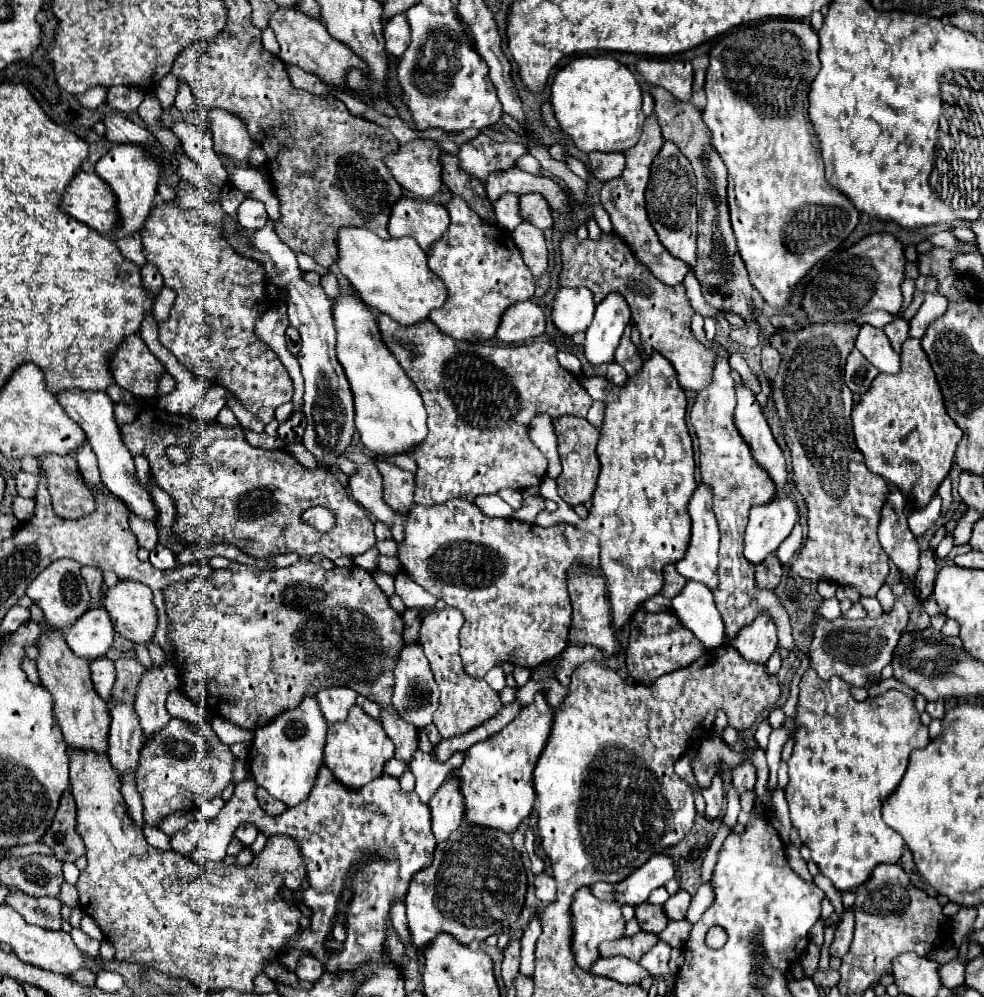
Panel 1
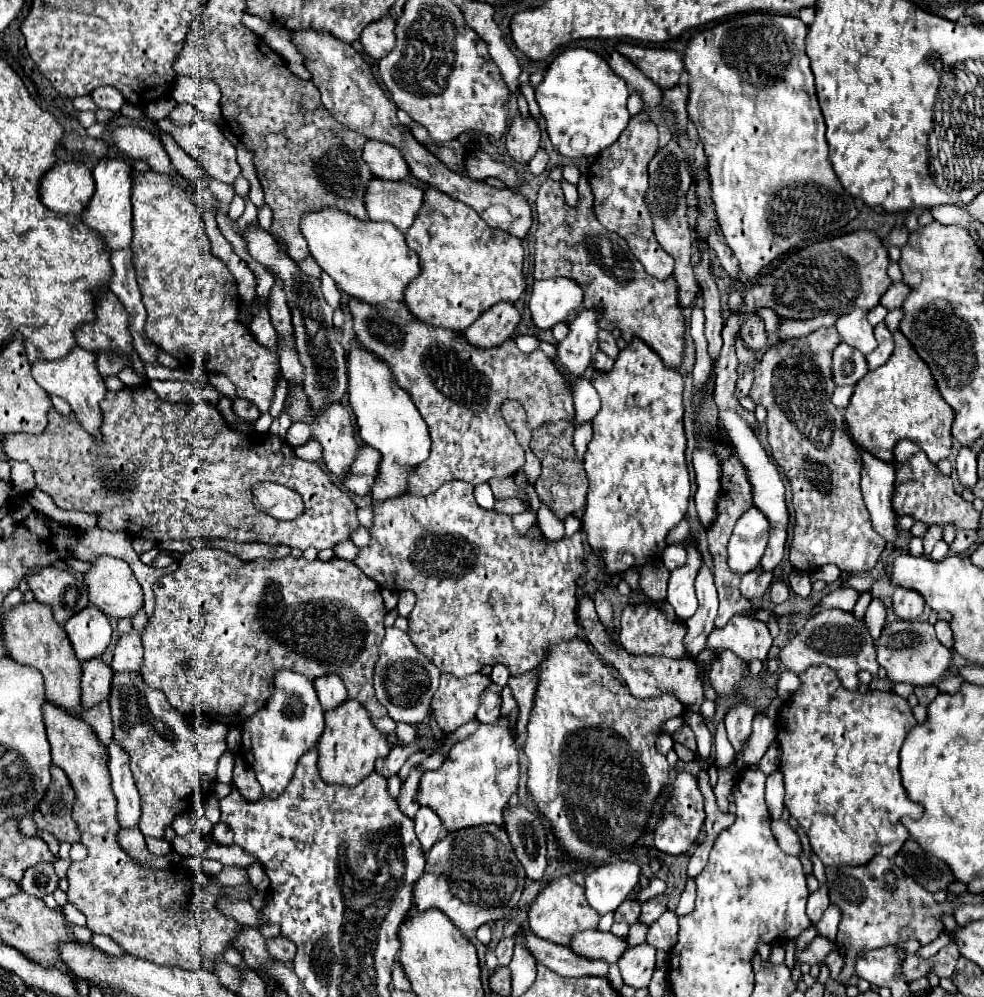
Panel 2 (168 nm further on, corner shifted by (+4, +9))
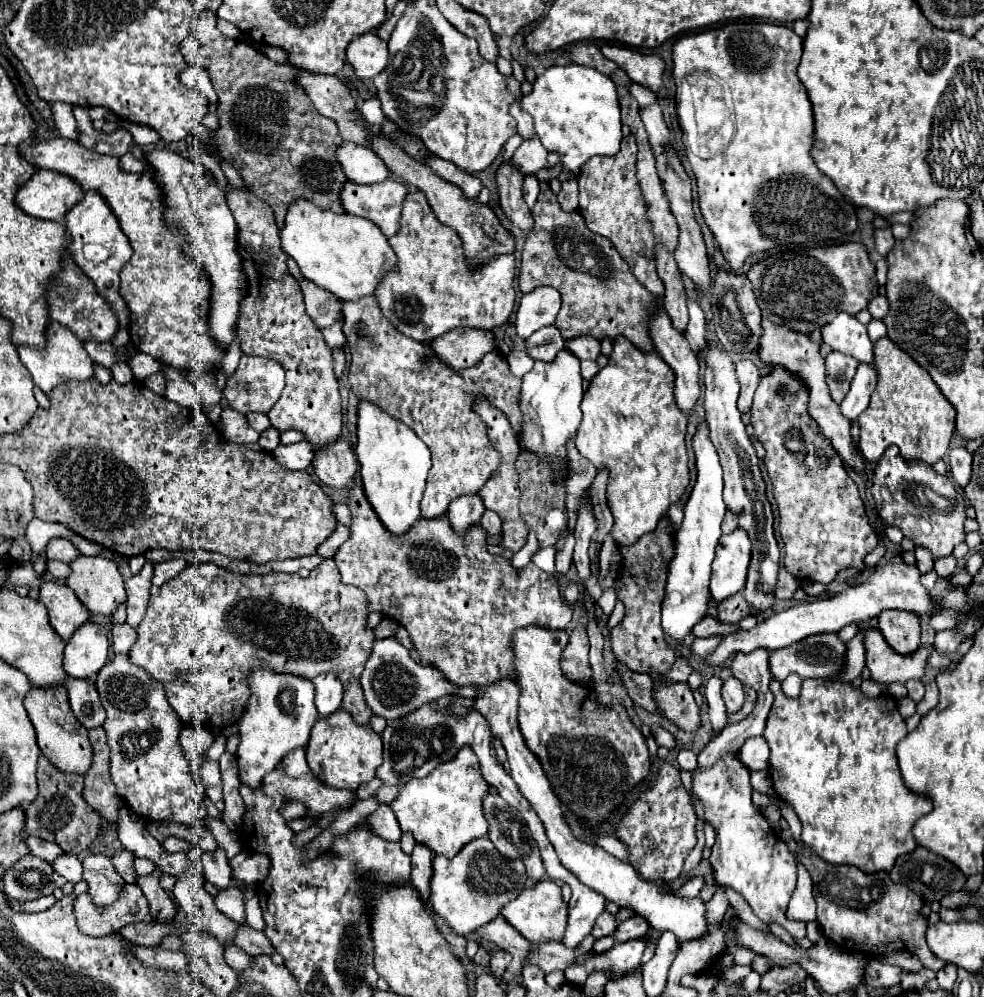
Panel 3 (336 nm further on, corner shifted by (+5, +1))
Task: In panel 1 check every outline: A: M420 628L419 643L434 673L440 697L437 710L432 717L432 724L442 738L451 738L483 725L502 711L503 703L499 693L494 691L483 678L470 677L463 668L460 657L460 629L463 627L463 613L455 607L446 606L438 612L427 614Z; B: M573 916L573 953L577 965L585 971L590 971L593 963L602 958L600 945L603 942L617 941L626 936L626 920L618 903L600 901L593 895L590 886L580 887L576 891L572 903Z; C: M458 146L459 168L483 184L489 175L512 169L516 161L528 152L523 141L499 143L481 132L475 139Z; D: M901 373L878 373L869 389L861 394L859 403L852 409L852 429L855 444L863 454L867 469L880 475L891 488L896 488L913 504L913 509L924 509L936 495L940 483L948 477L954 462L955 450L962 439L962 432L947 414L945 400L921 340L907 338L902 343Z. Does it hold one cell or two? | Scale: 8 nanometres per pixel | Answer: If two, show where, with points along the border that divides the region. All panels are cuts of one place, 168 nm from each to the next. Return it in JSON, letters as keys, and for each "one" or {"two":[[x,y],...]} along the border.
{"A":"one","B":"one","C":"one","D":"one"}

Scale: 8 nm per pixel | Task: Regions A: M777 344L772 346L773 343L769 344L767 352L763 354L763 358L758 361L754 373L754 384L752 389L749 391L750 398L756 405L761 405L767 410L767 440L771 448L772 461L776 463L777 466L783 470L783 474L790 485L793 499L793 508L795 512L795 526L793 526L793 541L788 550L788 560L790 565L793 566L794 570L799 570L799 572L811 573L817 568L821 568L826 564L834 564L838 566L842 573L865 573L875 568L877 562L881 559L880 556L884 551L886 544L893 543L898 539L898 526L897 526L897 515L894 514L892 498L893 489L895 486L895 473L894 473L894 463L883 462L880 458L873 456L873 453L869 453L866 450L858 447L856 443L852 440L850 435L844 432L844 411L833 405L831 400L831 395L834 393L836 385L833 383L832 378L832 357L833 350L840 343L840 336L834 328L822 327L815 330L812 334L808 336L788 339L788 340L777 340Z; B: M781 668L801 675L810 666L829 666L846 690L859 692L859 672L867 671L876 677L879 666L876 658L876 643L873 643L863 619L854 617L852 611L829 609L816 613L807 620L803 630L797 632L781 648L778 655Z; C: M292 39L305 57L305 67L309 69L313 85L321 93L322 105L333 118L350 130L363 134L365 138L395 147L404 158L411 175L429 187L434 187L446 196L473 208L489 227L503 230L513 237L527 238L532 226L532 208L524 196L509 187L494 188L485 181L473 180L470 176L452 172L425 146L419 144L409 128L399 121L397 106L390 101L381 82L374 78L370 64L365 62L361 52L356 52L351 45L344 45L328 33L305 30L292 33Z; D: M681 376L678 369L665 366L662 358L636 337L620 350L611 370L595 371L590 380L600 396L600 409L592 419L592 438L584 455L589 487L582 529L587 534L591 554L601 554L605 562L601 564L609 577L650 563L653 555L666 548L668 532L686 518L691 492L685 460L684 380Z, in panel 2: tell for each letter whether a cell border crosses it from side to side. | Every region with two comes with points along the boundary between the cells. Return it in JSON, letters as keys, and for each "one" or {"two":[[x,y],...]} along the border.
{"A":{"two":[[858,447],[861,462],[861,495],[872,529],[886,543]]},"B":"one","C":"one","D":"one"}

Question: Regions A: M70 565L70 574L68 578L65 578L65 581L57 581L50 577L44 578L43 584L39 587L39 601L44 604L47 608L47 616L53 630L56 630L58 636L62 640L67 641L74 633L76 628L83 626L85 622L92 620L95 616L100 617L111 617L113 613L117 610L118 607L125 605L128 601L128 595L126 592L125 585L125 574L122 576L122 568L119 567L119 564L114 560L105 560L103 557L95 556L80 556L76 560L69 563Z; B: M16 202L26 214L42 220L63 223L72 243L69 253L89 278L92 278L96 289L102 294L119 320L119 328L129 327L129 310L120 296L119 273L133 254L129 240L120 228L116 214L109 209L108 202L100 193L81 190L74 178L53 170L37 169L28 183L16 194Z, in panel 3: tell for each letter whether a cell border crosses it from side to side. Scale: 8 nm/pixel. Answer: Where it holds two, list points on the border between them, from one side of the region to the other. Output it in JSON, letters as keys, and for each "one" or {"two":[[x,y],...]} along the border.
{"A":{"two":[[63,582],[90,612],[92,617]]},"B":{"two":[[85,191],[83,197],[64,216],[63,222]]}}

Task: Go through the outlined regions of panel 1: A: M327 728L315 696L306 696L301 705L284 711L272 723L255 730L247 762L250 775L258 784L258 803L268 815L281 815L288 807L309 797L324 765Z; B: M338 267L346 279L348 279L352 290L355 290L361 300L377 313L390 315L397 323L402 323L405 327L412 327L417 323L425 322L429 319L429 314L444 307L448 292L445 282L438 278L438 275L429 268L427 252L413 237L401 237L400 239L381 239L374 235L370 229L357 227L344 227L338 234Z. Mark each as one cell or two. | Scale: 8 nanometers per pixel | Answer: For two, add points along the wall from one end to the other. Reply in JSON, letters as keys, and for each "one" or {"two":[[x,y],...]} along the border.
{"A":{"two":[[258,786],[262,786],[287,807]]},"B":"one"}

